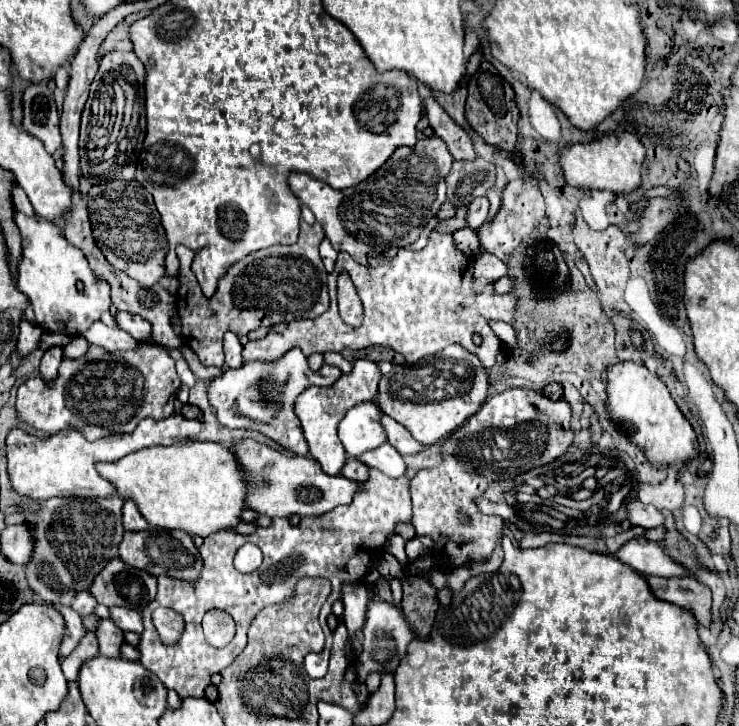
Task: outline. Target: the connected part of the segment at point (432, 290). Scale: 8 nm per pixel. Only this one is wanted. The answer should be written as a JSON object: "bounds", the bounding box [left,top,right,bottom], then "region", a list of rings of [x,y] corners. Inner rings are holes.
{"bounds":[244,230,518,368],"region":[[[432,230],[428,236],[428,244],[412,252],[408,248],[398,248],[398,254],[382,266],[362,268],[352,260],[350,254],[340,252],[334,272],[328,276],[330,288],[330,310],[318,316],[316,320],[300,320],[290,322],[286,332],[268,332],[266,338],[248,342],[244,346],[244,360],[276,360],[284,356],[290,348],[300,348],[306,356],[314,352],[342,352],[342,350],[362,350],[368,346],[388,346],[400,352],[408,364],[418,362],[428,354],[436,354],[444,350],[448,344],[462,344],[470,352],[474,352],[488,368],[496,364],[496,356],[502,352],[502,340],[490,328],[490,320],[514,322],[518,296],[514,290],[506,294],[496,294],[494,284],[490,282],[484,292],[466,292],[464,282],[472,272],[474,282],[474,262],[464,256],[454,242],[452,232]],[[346,270],[358,290],[358,296],[364,304],[364,324],[360,328],[350,328],[342,324],[338,316],[338,300],[336,300],[336,276]],[[472,334],[480,334],[482,342],[476,344]]]}

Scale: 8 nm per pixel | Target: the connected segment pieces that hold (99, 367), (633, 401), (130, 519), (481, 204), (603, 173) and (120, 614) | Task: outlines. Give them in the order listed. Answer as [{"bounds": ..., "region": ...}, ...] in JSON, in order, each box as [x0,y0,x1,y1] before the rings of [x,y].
[{"bounds":[16,344,180,442],"region":[[[140,344],[134,352],[106,352],[104,348],[90,346],[88,354],[82,358],[62,358],[58,378],[52,386],[44,384],[40,376],[28,378],[18,388],[16,398],[16,414],[22,424],[32,426],[38,432],[44,432],[48,436],[58,434],[64,428],[74,428],[84,434],[86,440],[94,442],[98,438],[104,438],[112,432],[132,432],[136,424],[144,418],[162,420],[174,414],[174,400],[180,390],[180,378],[176,374],[176,362],[170,354],[160,350],[156,344]]]},{"bounds":[608,362,698,466],"region":[[[618,362],[608,368],[608,410],[618,422],[618,428],[644,452],[652,466],[684,466],[698,458],[698,436],[682,414],[666,384],[646,366],[634,362]]]},{"bounds":[122,498,150,530],"region":[[[128,498],[124,502],[122,514],[124,514],[124,528],[126,530],[146,530],[150,526],[146,522],[146,518],[142,518],[142,514],[138,512],[138,506],[136,506],[136,502],[132,498]]]},{"bounds":[468,196,488,228],"region":[[[486,196],[472,200],[468,206],[468,228],[478,228],[486,220],[486,212],[488,212],[488,198]]]},{"bounds":[560,132,646,194],"region":[[[630,132],[606,134],[590,144],[570,146],[562,152],[562,160],[560,160],[566,182],[570,186],[588,188],[588,190],[608,190],[612,194],[636,192],[642,186],[644,162],[646,162],[646,148]]]},{"bounds":[110,608,144,632],"region":[[[110,608],[112,620],[122,628],[122,630],[132,630],[132,632],[144,632],[144,622],[140,612],[128,610],[128,608]]]}]

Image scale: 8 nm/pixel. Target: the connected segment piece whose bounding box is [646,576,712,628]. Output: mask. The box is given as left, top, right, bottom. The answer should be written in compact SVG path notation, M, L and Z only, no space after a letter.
M646 576L654 594L660 600L692 610L700 625L709 627L712 621L712 592L694 578L656 578Z

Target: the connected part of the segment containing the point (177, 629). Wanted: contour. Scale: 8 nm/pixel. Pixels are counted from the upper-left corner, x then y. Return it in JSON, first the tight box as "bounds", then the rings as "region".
{"bounds":[152,608,184,644],"region":[[[158,608],[153,612],[152,620],[164,644],[174,644],[180,640],[184,632],[184,618],[178,612],[170,608]]]}

